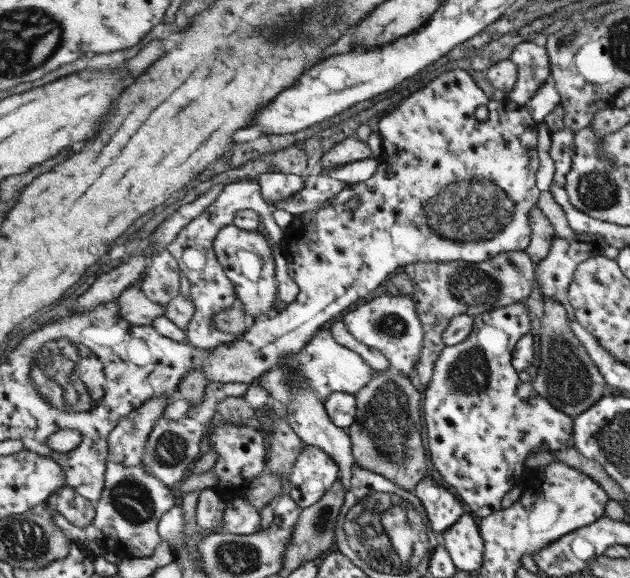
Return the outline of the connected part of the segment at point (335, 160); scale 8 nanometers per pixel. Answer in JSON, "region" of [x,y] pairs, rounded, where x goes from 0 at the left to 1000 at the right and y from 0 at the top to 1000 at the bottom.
{"region":[[[548,240],[535,247],[510,277],[510,294],[529,292],[535,287],[579,277],[592,272],[589,251],[567,240]]]}

